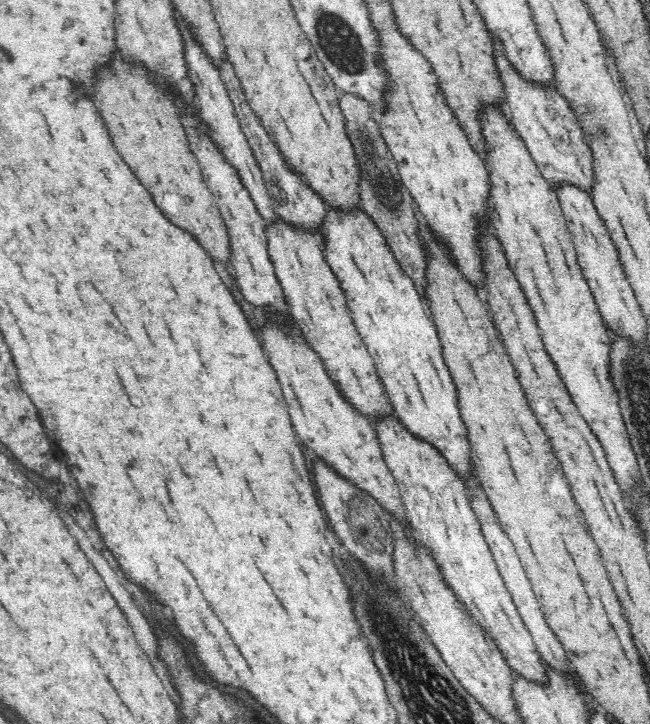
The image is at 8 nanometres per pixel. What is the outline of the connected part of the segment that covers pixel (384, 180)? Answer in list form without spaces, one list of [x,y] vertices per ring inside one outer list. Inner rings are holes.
[[[339,93],[339,105],[344,116],[344,127],[346,127],[346,133],[352,141],[353,148],[356,150],[356,158],[358,158],[358,193],[360,193],[362,211],[376,223],[403,273],[412,279],[412,283],[420,291],[422,299],[427,302],[423,298],[423,291],[429,286],[426,276],[428,259],[426,259],[426,251],[422,247],[422,241],[418,237],[419,225],[412,207],[412,195],[407,186],[402,183],[393,156],[388,156],[388,146],[379,129],[378,115],[373,111],[370,103],[355,94]]]

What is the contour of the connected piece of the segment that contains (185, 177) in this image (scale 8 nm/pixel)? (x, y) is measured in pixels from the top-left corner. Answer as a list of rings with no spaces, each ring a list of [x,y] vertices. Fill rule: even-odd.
[[[112,60],[110,68],[98,70],[100,78],[96,82],[96,100],[100,104],[106,128],[112,136],[112,142],[116,150],[122,154],[124,162],[134,170],[136,178],[150,190],[154,196],[156,206],[174,222],[176,226],[182,226],[186,232],[194,234],[194,238],[200,242],[200,246],[214,258],[220,260],[230,268],[230,241],[226,225],[222,219],[220,210],[216,204],[210,187],[205,183],[197,159],[189,148],[184,125],[182,125],[179,114],[168,95],[163,93],[161,86],[149,74],[149,70],[137,62],[127,60]]]

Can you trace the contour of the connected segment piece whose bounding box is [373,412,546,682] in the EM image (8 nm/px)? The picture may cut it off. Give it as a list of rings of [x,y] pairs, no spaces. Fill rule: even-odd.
[[[394,412],[390,416],[385,416],[384,419],[377,419],[376,422],[373,422],[373,426],[384,460],[401,491],[401,499],[407,510],[407,517],[415,529],[414,537],[429,550],[429,555],[437,564],[437,569],[441,577],[445,579],[445,583],[454,591],[454,594],[457,594],[458,600],[465,604],[471,617],[476,618],[485,628],[486,635],[496,643],[498,651],[502,654],[510,670],[515,674],[521,674],[530,682],[542,682],[546,678],[542,658],[499,573],[493,554],[482,534],[480,521],[472,510],[466,485],[449,467],[449,462],[438,452],[438,449],[429,442],[424,442],[421,438],[410,434]]]

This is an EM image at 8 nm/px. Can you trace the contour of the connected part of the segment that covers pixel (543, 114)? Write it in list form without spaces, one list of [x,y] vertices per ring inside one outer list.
[[[491,36],[492,48],[494,49],[494,63],[504,87],[506,98],[505,107],[508,111],[509,120],[525,142],[534,163],[542,172],[542,177],[548,181],[552,189],[560,185],[572,185],[591,194],[595,184],[594,156],[591,146],[586,142],[584,132],[574,111],[568,101],[554,88],[545,88],[543,84],[528,82],[521,77],[519,72],[506,60],[501,45],[501,40]]]

